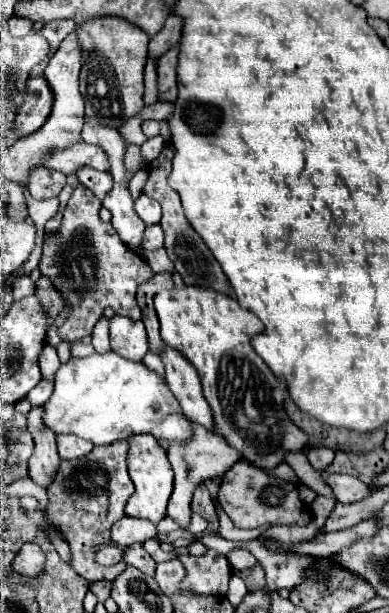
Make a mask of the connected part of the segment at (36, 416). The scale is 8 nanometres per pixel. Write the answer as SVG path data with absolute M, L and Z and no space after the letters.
M31 410L27 414L27 430L35 440L35 450L29 458L29 478L47 488L51 486L51 478L55 478L55 470L59 470L59 454L55 446L55 434L47 430L43 424L43 410Z

